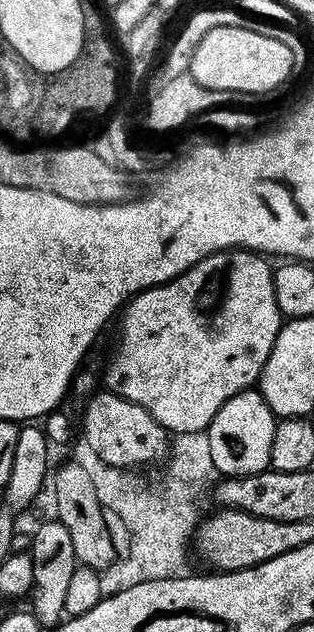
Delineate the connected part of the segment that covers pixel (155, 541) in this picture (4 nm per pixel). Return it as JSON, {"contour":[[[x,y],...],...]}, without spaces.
{"contour":[[[202,430],[175,435],[170,442],[168,466],[162,482],[146,486],[140,486],[135,475],[101,461],[87,440],[77,439],[71,448],[71,461],[78,463],[91,477],[99,504],[117,512],[134,540],[146,538],[146,544],[135,545],[130,558],[116,559],[100,572],[103,597],[118,595],[148,580],[181,577],[187,571],[186,550],[188,554],[190,541],[202,519],[202,496],[207,497],[220,478],[212,461],[206,432]]]}

